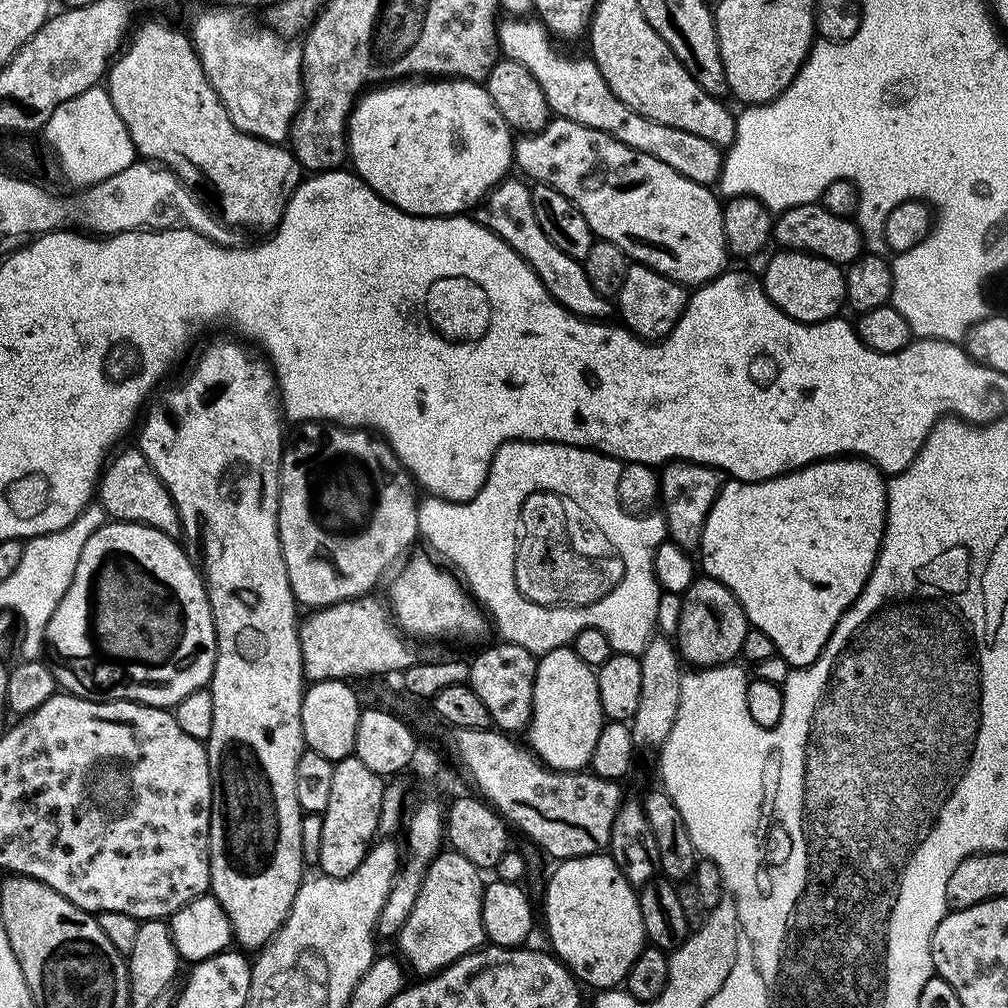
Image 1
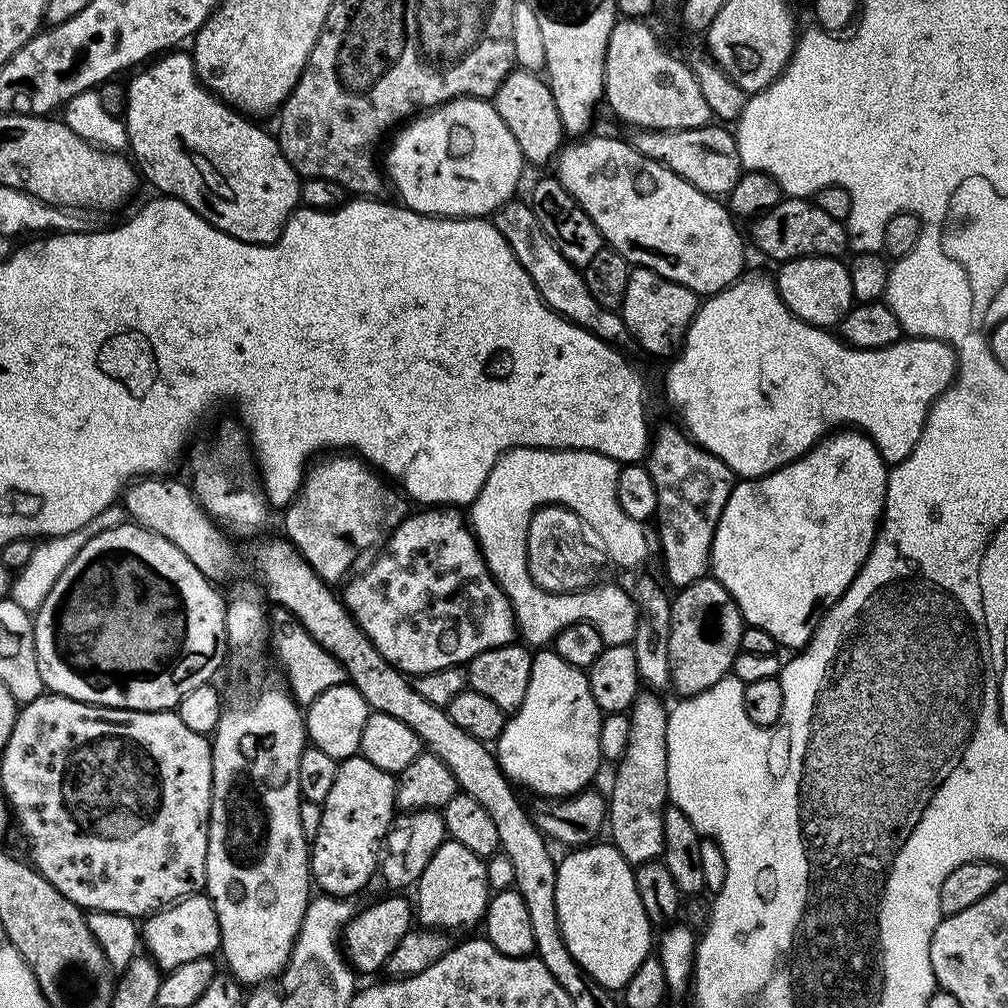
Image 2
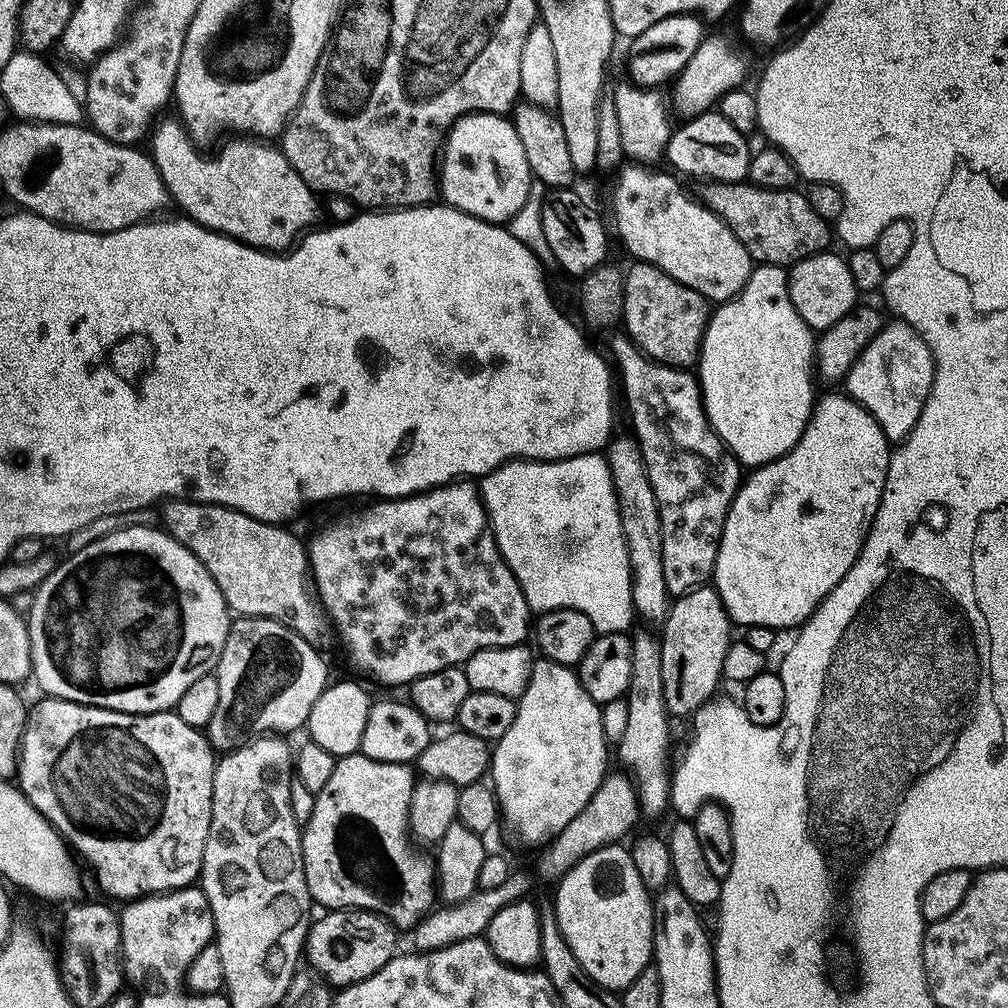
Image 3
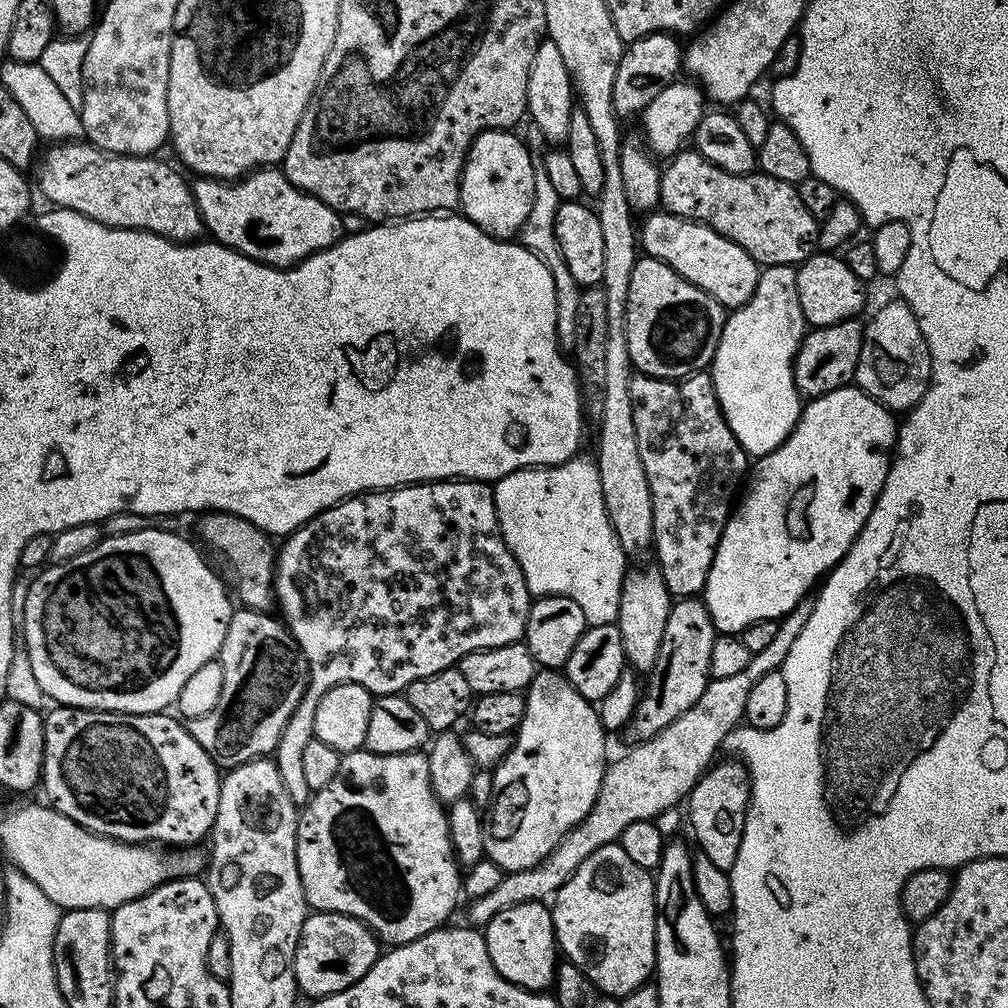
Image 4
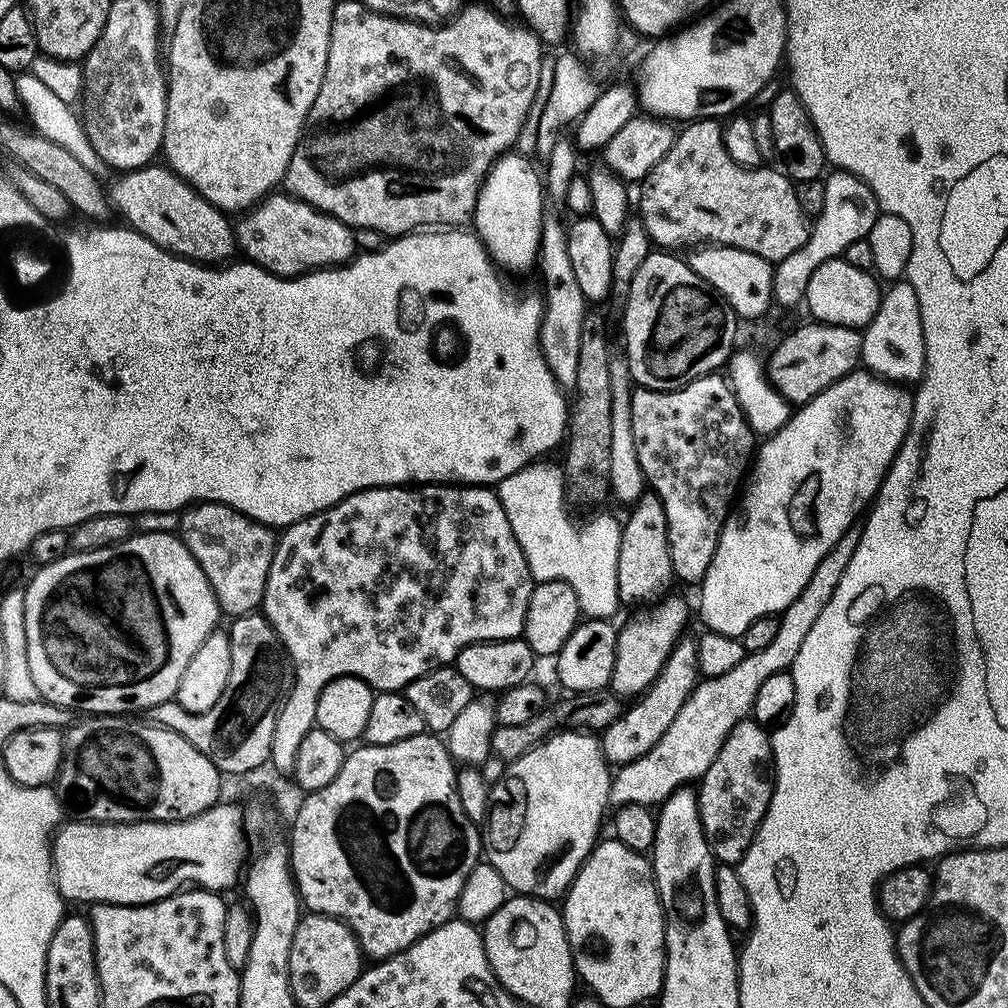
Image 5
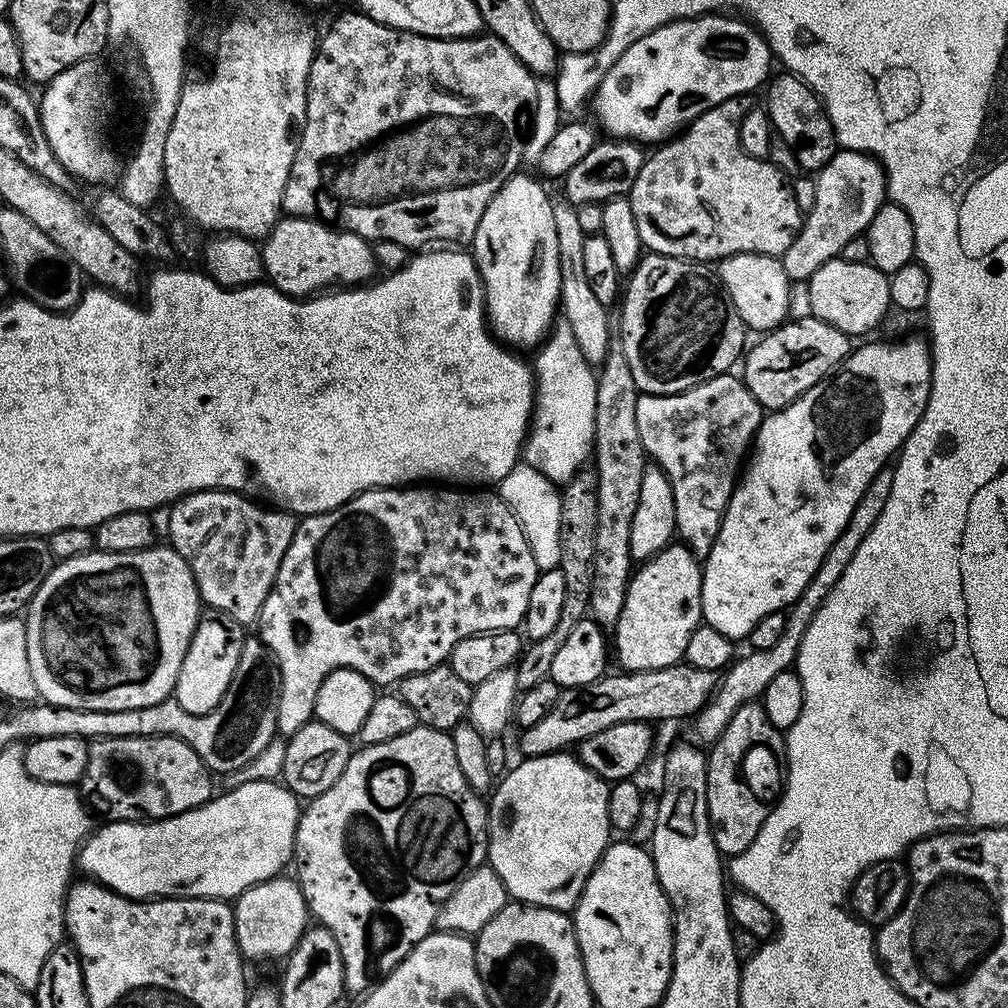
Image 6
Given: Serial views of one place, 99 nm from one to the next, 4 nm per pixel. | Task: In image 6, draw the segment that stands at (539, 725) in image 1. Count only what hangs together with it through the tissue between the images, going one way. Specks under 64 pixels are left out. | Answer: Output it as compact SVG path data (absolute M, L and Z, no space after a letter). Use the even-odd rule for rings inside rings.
M568 750L545 756L529 756L519 762L521 764L517 768L509 767L499 777L491 793L492 800L490 796L487 801L487 863L496 871L498 878L502 878L504 888L513 901L571 913L580 901L590 874L596 869L596 863L600 861L604 849L610 843L609 781L588 769Z

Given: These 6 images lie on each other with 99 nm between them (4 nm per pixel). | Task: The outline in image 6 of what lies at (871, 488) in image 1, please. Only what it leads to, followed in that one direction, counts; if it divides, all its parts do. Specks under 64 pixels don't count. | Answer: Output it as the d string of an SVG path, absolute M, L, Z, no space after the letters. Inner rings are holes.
M912 336L909 340L898 341L897 344L864 344L861 348L853 347L848 353L846 366L833 372L827 380L820 380L814 386L810 386L806 394L790 402L790 406L765 415L761 419L754 441L754 451L739 477L736 489L732 492L728 508L724 511L722 530L714 542L714 550L710 550L707 560L702 564L703 623L714 626L714 630L726 634L733 642L743 641L750 634L750 630L754 630L756 623L766 618L766 614L781 611L799 598L802 590L806 590L810 578L814 578L814 570L822 566L822 558L826 558L826 550L834 546L834 542L850 522L850 514L854 514L854 506L858 506L858 498L866 494L866 486L870 486L874 477L899 453L904 446L905 438L911 434L916 423L922 418L926 410L926 402L930 398L931 385L932 354L927 339L919 340L918 337Z

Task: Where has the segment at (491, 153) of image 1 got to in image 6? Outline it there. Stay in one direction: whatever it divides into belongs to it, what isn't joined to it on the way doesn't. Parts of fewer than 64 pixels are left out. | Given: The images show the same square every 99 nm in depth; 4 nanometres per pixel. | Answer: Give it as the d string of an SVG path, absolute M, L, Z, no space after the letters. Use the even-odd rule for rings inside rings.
M523 174L509 176L503 188L494 194L490 206L486 206L486 214L482 214L482 222L478 222L478 230L470 245L472 259L480 271L480 281L484 283L484 311L488 327L501 344L516 350L532 350L542 345L558 319L558 309L562 304L560 251L558 234L554 230L552 202L553 197L548 196L547 190L534 177Z

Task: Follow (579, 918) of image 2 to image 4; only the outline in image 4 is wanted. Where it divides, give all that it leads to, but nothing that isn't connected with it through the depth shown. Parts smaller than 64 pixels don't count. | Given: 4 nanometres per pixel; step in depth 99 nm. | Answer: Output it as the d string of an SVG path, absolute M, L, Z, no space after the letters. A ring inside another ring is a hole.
M618 842L594 850L556 891L550 907L556 943L563 959L578 966L598 990L607 996L623 998L638 990L638 986L649 983L656 967L656 882L653 873L632 861Z

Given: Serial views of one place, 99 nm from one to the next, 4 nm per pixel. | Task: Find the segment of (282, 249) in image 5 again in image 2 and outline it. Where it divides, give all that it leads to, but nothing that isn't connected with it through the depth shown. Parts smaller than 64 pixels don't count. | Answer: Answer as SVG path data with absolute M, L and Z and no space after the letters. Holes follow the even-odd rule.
M172 50L159 58L153 59L147 66L141 67L140 72L132 81L126 84L126 103L122 113L122 119L128 126L128 148L130 149L131 159L134 161L137 169L153 184L157 193L165 196L175 196L190 210L194 210L206 222L210 222L218 230L230 234L247 244L275 244L283 232L285 224L296 211L300 200L301 177L290 166L290 162L282 154L280 141L275 135L263 132L256 124L251 124L247 115L241 114L237 109L227 105L219 96L215 95L200 83L200 77L196 75L196 64L192 61L191 55L184 50Z

